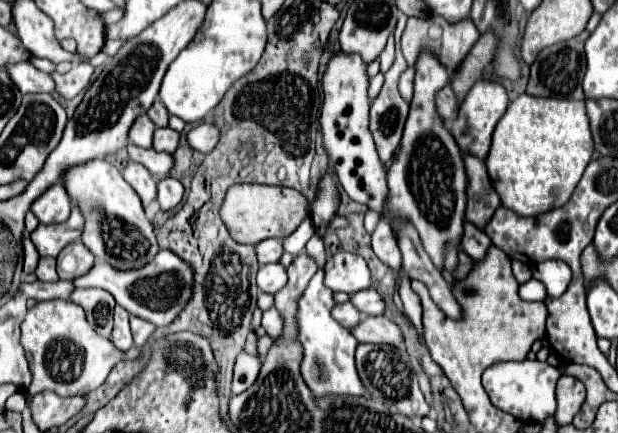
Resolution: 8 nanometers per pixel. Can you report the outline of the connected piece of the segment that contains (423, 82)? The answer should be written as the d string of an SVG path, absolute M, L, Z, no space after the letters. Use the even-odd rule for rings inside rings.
M430 50L420 54L414 70L414 98L402 136L402 150L388 168L390 196L386 204L386 218L410 220L420 234L424 250L440 268L444 258L444 244L462 236L468 178L464 174L462 152L456 148L450 130L442 124L434 108L434 94L450 82L450 74Z

